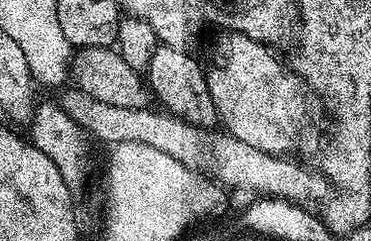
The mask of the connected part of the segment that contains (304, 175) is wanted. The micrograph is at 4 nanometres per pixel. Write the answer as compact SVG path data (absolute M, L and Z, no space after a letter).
M69 88L58 98L58 104L68 113L70 120L77 122L93 139L96 137L98 141L108 142L107 144L150 144L151 147L166 152L171 159L178 160L186 168L200 171L224 186L233 186L233 191L236 192L257 190L256 194L260 196L285 198L286 201L301 204L319 203L330 193L327 178L315 169L307 170L306 167L291 162L293 159L288 156L267 154L258 148L250 148L250 144L242 144L242 140L238 140L233 134L219 129L194 126L160 108L117 108L115 104L94 100L94 96L86 96L86 92L75 88Z

